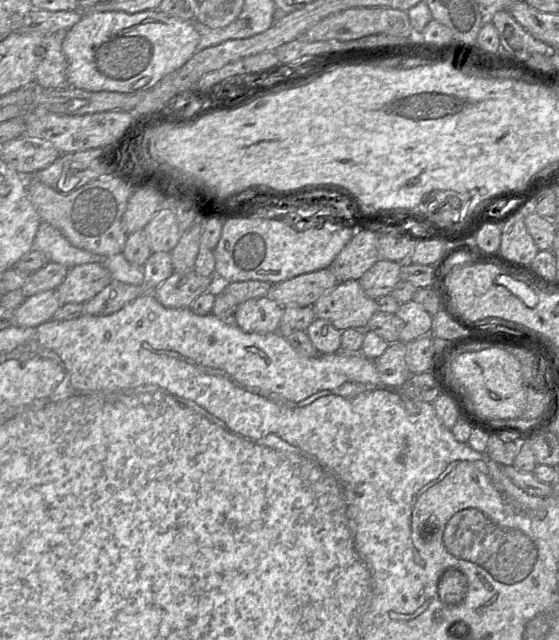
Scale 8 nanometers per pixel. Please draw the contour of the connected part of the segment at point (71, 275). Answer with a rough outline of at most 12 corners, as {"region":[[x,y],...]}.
{"region":[[102,264],[70,268],[56,291],[61,305],[85,303],[111,282]]}

